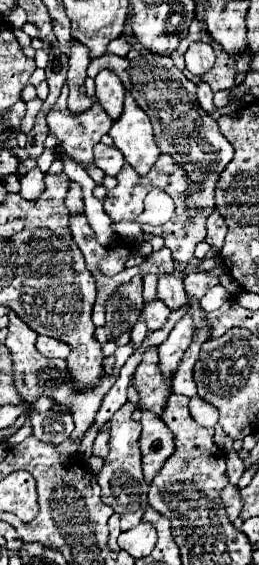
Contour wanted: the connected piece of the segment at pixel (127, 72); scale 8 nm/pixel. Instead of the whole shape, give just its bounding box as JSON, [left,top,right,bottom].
[87,55,232,215]

